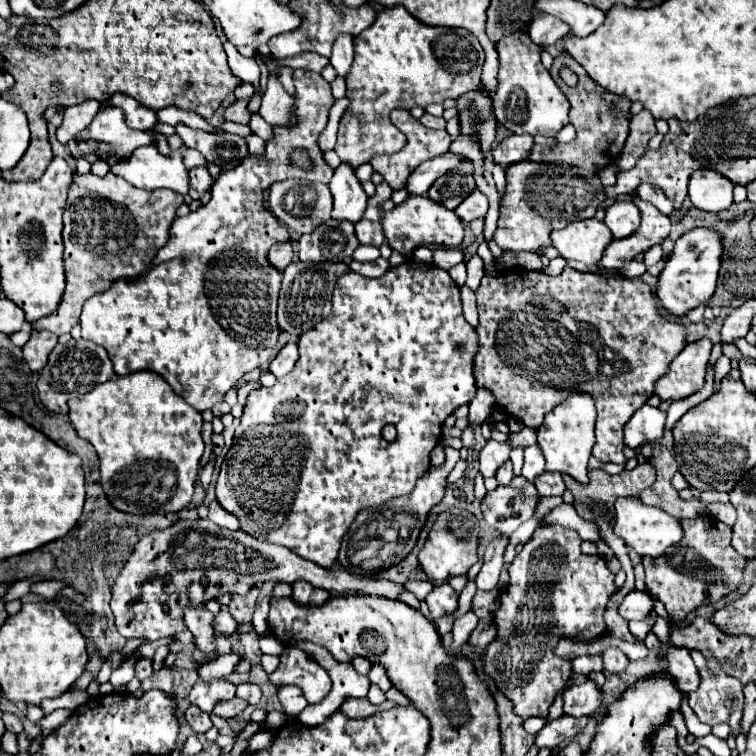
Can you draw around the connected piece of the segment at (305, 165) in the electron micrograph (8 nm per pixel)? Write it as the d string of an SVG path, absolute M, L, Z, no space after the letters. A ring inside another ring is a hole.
M295 149L291 153L291 161L293 165L301 165L301 169L313 169L313 161L305 149Z

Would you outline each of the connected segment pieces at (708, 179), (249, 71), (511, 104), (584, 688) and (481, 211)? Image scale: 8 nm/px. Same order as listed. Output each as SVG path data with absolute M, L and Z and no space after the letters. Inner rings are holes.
M701 169L689 181L689 199L703 211L729 209L733 203L733 183L715 169Z
M223 41L223 47L225 47L225 53L229 57L229 67L231 67L233 75L237 75L241 81L247 81L247 83L259 83L261 71L257 67L255 59L243 57L231 41Z
M525 31L513 33L497 43L499 53L499 75L497 91L493 95L493 109L497 121L511 133L529 133L555 137L561 127L565 127L569 113L569 99L561 93L557 83L551 79L549 71L541 63L541 47L533 45Z
M589 679L583 685L567 687L563 693L563 699L565 699L563 711L567 715L573 715L573 717L587 715L589 717L589 715L595 715L603 707L605 691L603 687L597 687L597 683Z
M473 191L457 209L455 213L459 215L459 219L467 225L473 219L483 219L487 213L487 197L481 191Z

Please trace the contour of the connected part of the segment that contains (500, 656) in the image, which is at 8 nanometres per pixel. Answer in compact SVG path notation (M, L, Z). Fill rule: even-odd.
M541 523L541 525L537 525L537 529L533 531L531 539L523 545L523 551L517 553L515 559L513 559L513 563L509 565L509 577L511 577L511 585L509 585L505 591L501 591L499 611L495 613L495 625L497 625L497 633L499 633L499 635L497 635L497 639L487 647L487 651L483 653L485 671L495 679L497 687L499 687L499 689L501 689L501 691L503 691L503 693L515 703L515 713L517 713L521 719L531 717L531 715L547 717L547 711L549 711L549 707L551 707L555 695L567 685L565 681L567 681L567 677L571 675L571 663L567 663L565 659L555 657L555 655L553 655L553 647L555 647L557 641L563 639L563 637L577 637L577 639L581 639L581 641L593 641L593 639L597 639L597 637L605 631L607 625L605 625L605 621L603 621L603 611L605 611L605 607L607 607L609 597L617 591L617 589L615 589L615 583L613 583L613 577L615 577L615 575L611 573L611 569L607 567L607 561L605 561L603 557L599 557L599 555L589 557L589 555L581 553L581 537L579 537L577 531L573 531L573 529L565 529L565 527L561 527L561 525L553 525L553 523Z

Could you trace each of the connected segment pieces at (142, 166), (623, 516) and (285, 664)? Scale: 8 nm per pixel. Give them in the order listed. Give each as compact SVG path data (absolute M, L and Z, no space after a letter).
M183 144L169 155L161 155L155 145L143 145L125 157L125 161L117 161L111 171L139 189L167 187L185 195L189 189L189 175L182 153L186 149Z
M619 497L615 501L615 525L613 533L619 535L627 547L635 549L641 557L659 557L669 545L675 545L683 537L679 519L669 517L657 507L643 505L639 497Z
M287 647L281 655L279 667L269 675L275 687L297 685L309 703L319 703L331 689L329 673L297 647Z

